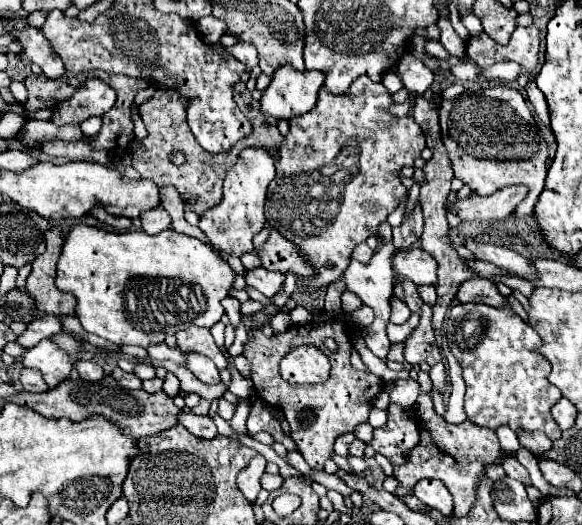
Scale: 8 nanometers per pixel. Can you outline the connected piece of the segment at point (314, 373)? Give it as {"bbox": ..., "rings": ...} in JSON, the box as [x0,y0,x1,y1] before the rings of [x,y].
{"bbox":[279,345,329,383],"rings":[[[301,345],[281,359],[279,373],[289,383],[321,383],[329,377],[329,361],[321,349]]]}

